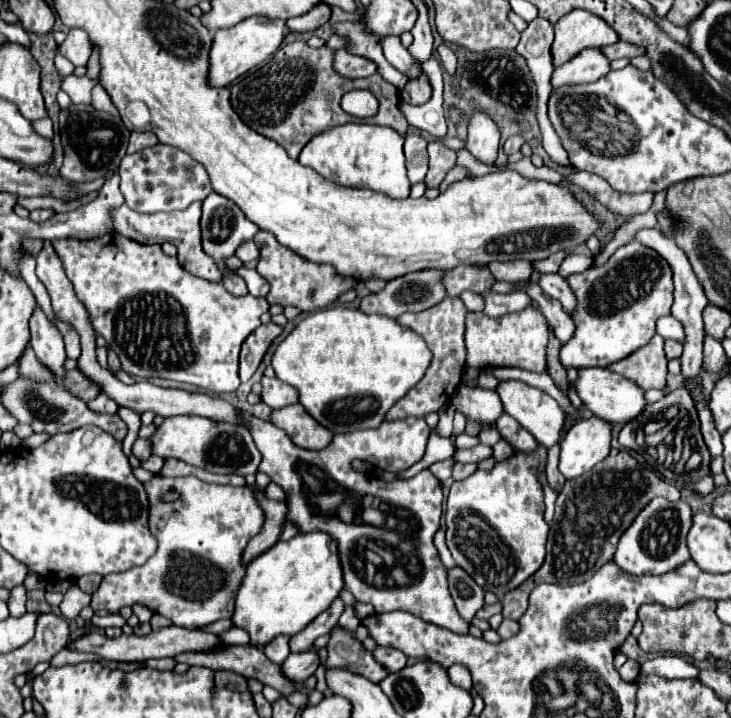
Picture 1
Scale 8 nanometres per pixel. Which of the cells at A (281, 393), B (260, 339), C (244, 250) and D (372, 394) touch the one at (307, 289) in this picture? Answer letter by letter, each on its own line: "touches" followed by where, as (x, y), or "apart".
A: apart
B: apart
C: touches (257, 247)
D: touches (318, 308)

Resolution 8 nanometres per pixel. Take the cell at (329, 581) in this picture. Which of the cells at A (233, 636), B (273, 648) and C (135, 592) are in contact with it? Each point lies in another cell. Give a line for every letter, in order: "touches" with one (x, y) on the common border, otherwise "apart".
A: touches (246, 632)
B: touches (276, 636)
C: touches (237, 591)

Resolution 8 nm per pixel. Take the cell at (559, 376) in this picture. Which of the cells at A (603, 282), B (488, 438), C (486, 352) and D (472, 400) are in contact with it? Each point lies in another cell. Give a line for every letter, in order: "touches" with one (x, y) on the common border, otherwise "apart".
A: touches (559, 358)
B: apart
C: touches (545, 352)
D: apart

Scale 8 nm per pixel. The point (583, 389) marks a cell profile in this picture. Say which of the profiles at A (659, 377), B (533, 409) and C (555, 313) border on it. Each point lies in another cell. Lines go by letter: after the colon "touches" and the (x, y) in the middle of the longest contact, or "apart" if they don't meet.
A: touches (625, 377)
B: apart
C: apart

